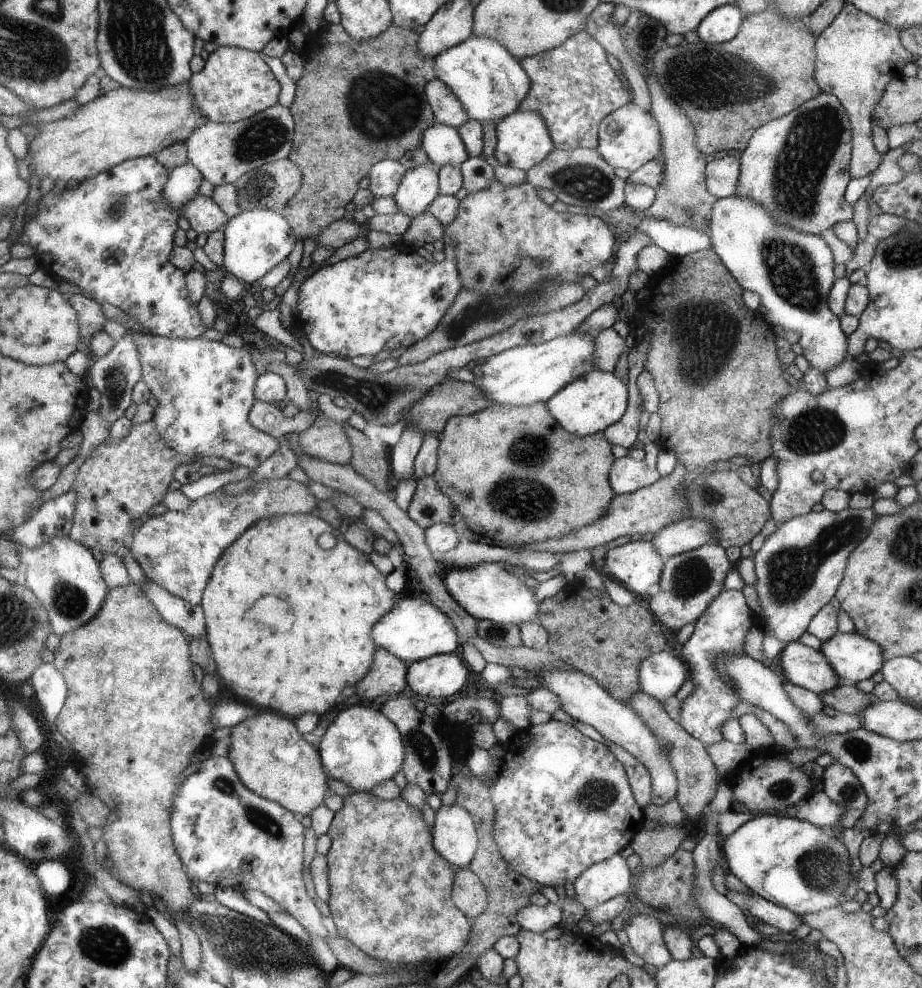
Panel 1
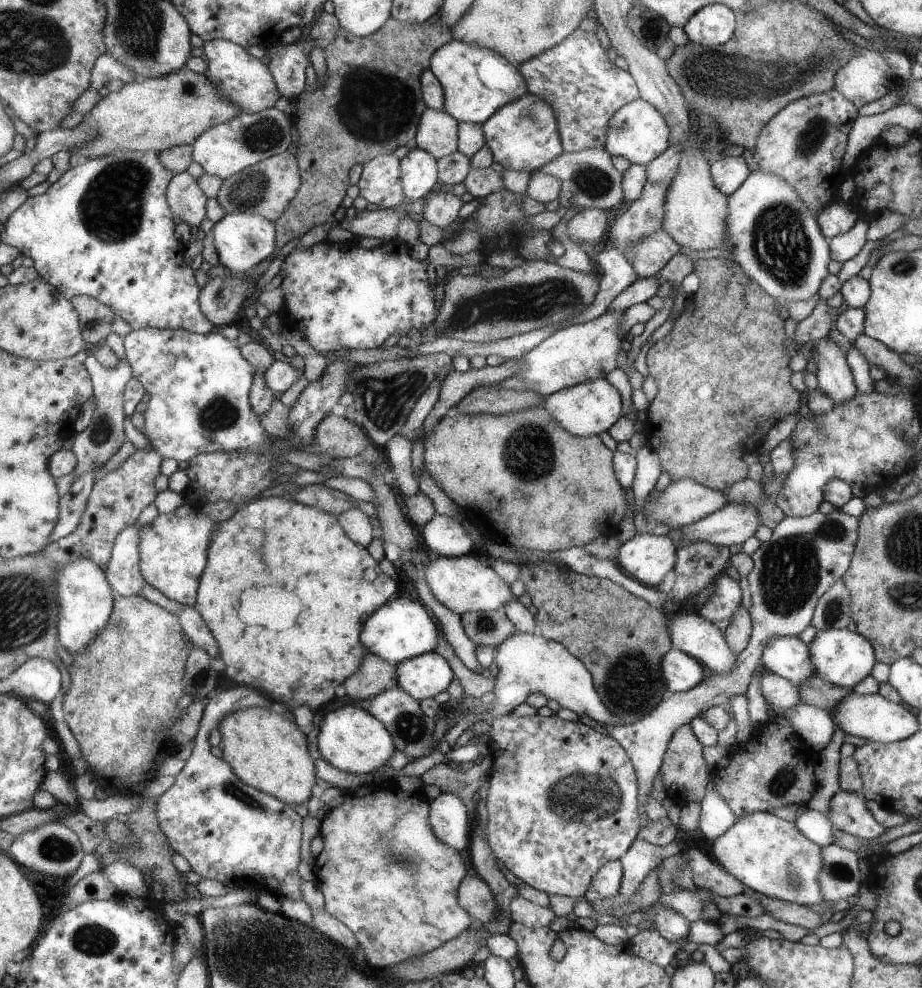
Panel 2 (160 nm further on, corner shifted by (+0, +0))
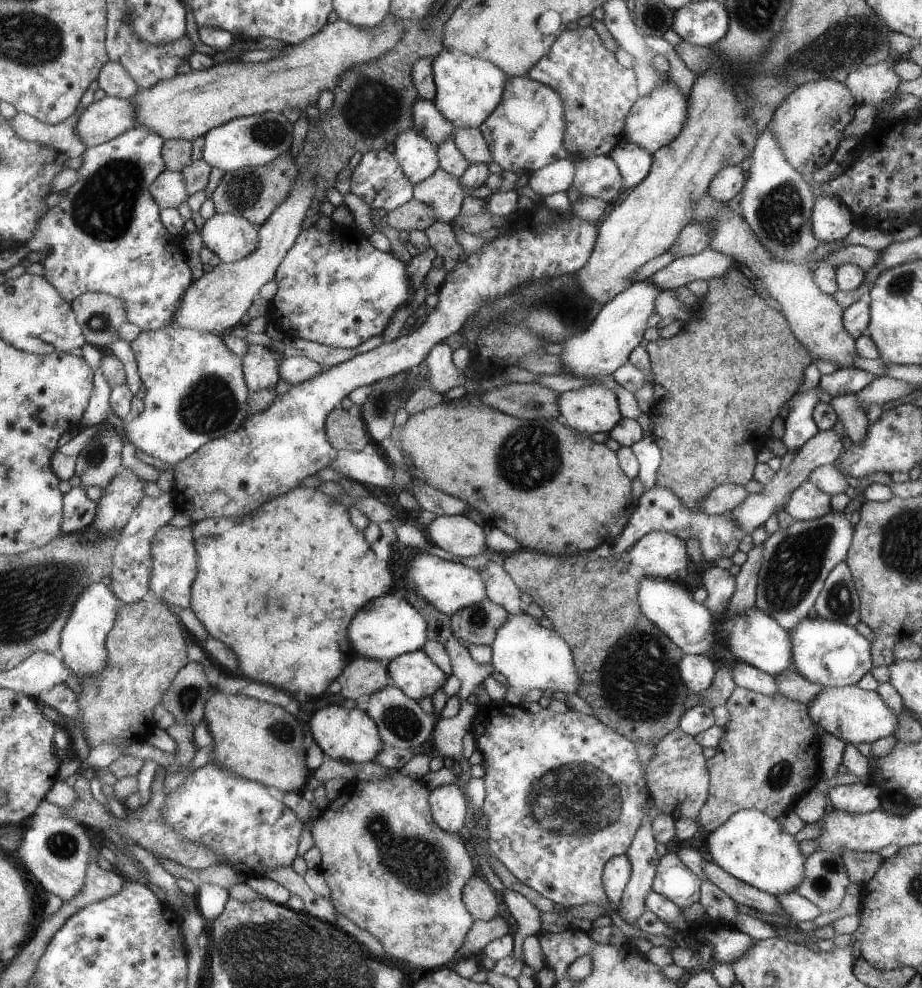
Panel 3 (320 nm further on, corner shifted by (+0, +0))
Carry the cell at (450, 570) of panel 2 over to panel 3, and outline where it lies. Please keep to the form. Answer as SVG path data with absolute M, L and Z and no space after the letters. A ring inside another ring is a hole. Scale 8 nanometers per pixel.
M422 552L409 563L409 570L404 572L406 589L408 586L421 592L423 598L427 598L433 606L441 610L446 616L456 614L459 610L487 598L484 576L473 568L467 568L463 564L457 564L437 556Z

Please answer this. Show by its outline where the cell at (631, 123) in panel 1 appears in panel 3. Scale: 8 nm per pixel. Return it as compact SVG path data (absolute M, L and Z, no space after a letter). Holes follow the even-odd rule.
M668 80L665 84L657 86L657 90L645 94L629 110L628 118L625 118L625 134L622 135L622 138L627 143L631 142L631 144L643 148L649 154L656 153L658 149L669 145L669 142L672 142L673 138L677 137L677 134L680 134L684 123L687 121L687 113L688 98L683 96L677 90L675 84Z

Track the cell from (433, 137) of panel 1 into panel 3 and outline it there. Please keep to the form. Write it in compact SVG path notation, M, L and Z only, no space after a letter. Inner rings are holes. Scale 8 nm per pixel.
M423 100L413 106L413 118L415 118L414 130L423 134L425 138L433 142L437 148L441 148L441 144L452 138L454 134L453 124L449 120L445 120L445 116L441 114L441 110L435 106L434 101Z

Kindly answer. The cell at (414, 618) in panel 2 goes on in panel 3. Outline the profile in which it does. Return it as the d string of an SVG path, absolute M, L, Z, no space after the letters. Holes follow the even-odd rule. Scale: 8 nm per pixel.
M389 593L369 602L369 605L357 614L357 618L353 618L349 639L360 655L389 663L407 653L423 649L427 642L427 620L405 596L398 598Z

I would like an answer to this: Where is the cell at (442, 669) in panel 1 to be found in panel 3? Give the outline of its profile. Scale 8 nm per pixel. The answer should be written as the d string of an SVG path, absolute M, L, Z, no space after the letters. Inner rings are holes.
M425 650L407 653L388 663L392 684L414 700L432 697L445 686L445 672L425 654Z

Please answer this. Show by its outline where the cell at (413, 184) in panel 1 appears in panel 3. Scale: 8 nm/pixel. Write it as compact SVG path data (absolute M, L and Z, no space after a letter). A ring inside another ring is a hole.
M414 128L399 134L394 154L413 186L429 180L440 169L438 148Z

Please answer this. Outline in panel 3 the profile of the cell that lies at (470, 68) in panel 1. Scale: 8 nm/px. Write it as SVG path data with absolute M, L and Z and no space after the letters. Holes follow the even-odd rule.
M445 50L435 57L433 68L437 84L435 106L441 110L445 120L453 124L454 130L479 127L500 104L509 84L509 76L505 74L505 70L501 70L493 62L455 50Z

